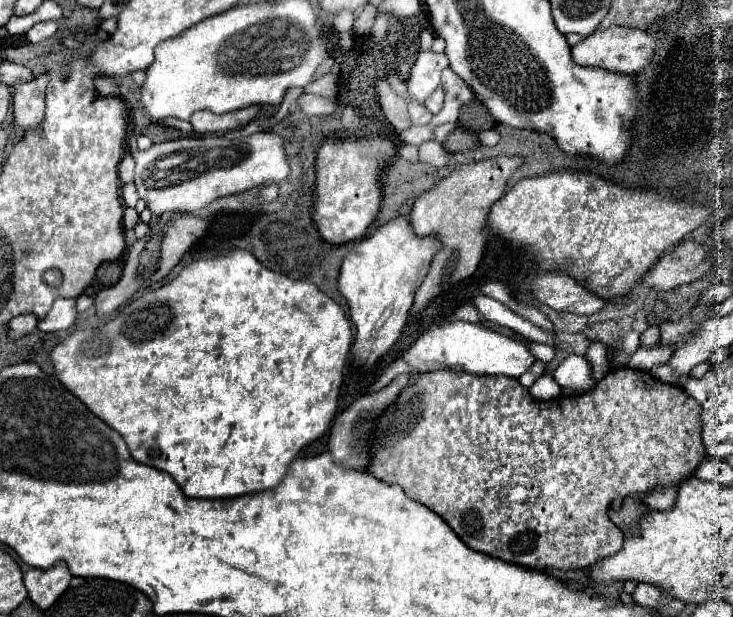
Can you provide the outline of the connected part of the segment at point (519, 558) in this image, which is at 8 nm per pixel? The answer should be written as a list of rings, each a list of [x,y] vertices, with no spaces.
[[[615,368],[593,390],[583,392],[579,396],[577,394],[559,396],[547,402],[535,402],[529,396],[529,390],[523,388],[517,378],[473,376],[467,372],[427,372],[419,374],[415,382],[409,384],[397,396],[395,404],[383,410],[375,428],[375,442],[371,444],[371,460],[367,468],[379,480],[385,480],[389,484],[399,484],[407,492],[407,496],[425,504],[435,514],[439,514],[469,548],[541,572],[545,568],[577,570],[605,556],[615,554],[623,546],[623,534],[607,516],[611,502],[615,498],[625,498],[625,496],[641,498],[655,486],[683,482],[695,472],[695,468],[703,458],[705,458],[705,448],[701,444],[701,406],[697,404],[697,400],[689,398],[683,388],[663,384],[645,370]]]

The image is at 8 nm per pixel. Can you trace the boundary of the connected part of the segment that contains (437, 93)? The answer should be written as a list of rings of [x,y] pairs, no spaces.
[[[437,86],[437,88],[433,90],[433,94],[431,94],[431,96],[427,98],[427,102],[425,102],[425,106],[429,108],[431,114],[437,114],[437,112],[443,108],[443,98],[445,98],[445,92],[443,92],[441,86]]]

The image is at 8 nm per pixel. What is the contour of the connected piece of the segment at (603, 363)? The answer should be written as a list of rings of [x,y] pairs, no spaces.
[[[593,342],[589,346],[586,358],[592,367],[592,376],[597,382],[611,370],[607,360],[607,346],[601,342]]]

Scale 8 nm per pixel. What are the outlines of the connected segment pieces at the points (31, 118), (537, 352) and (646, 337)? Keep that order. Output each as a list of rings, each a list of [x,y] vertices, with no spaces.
[[[41,74],[39,78],[31,82],[15,82],[13,84],[13,112],[15,112],[15,124],[21,132],[37,130],[41,128],[43,116],[45,116],[45,86],[47,76]]]
[[[526,340],[524,343],[535,358],[543,361],[544,363],[550,363],[555,357],[555,348],[553,346],[539,344],[529,340]]]
[[[649,326],[643,334],[641,334],[641,346],[655,346],[661,338],[659,326]]]

